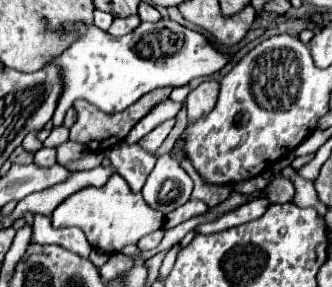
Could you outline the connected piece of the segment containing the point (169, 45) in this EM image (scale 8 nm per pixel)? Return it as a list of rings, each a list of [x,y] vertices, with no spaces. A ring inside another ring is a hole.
[[[171,19],[141,23],[123,37],[113,37],[93,23],[89,25],[83,21],[63,23],[63,29],[53,29],[49,21],[43,21],[43,27],[47,33],[59,37],[65,33],[75,35],[71,45],[49,63],[59,69],[59,79],[63,83],[63,91],[53,115],[53,125],[63,123],[65,111],[77,99],[89,101],[103,113],[117,113],[157,87],[181,87],[195,77],[213,75],[231,59],[229,55],[215,51],[201,33],[181,27]]]

